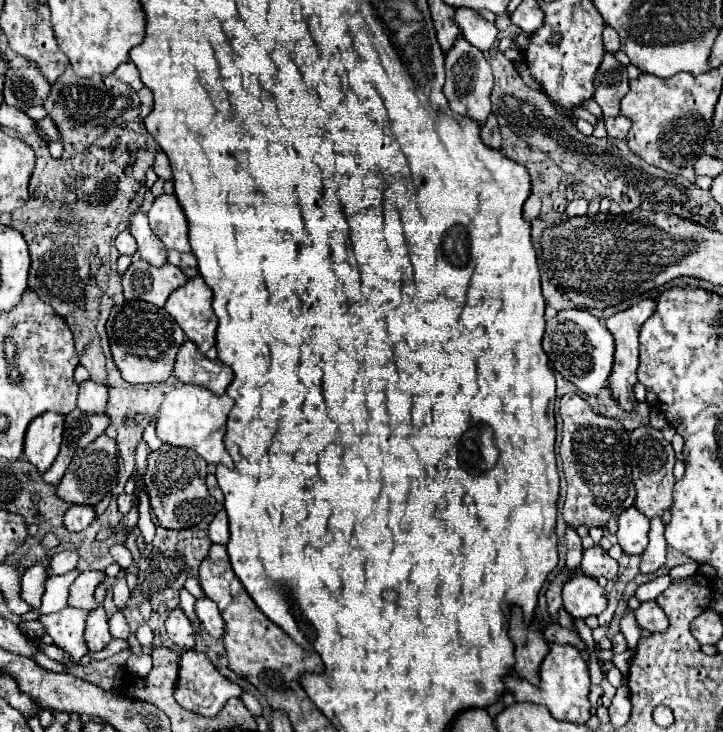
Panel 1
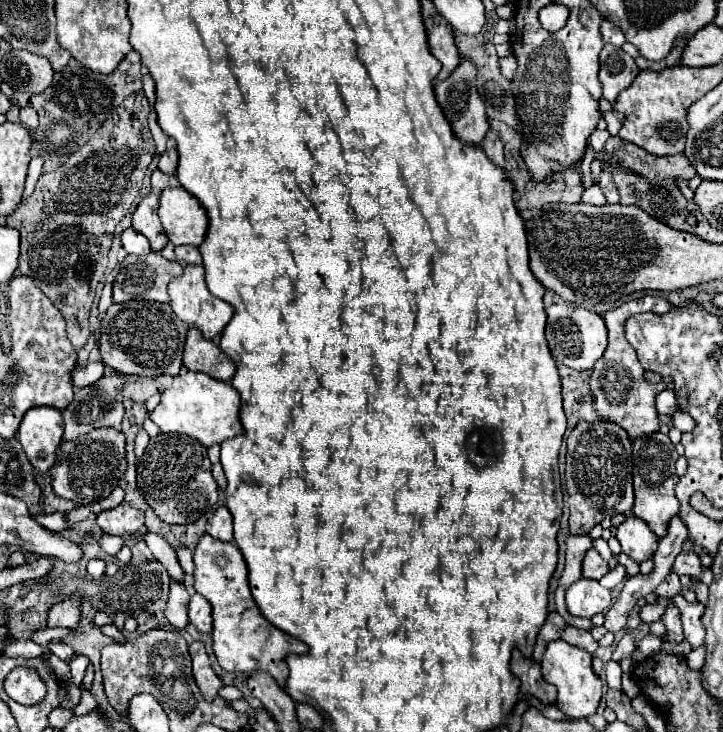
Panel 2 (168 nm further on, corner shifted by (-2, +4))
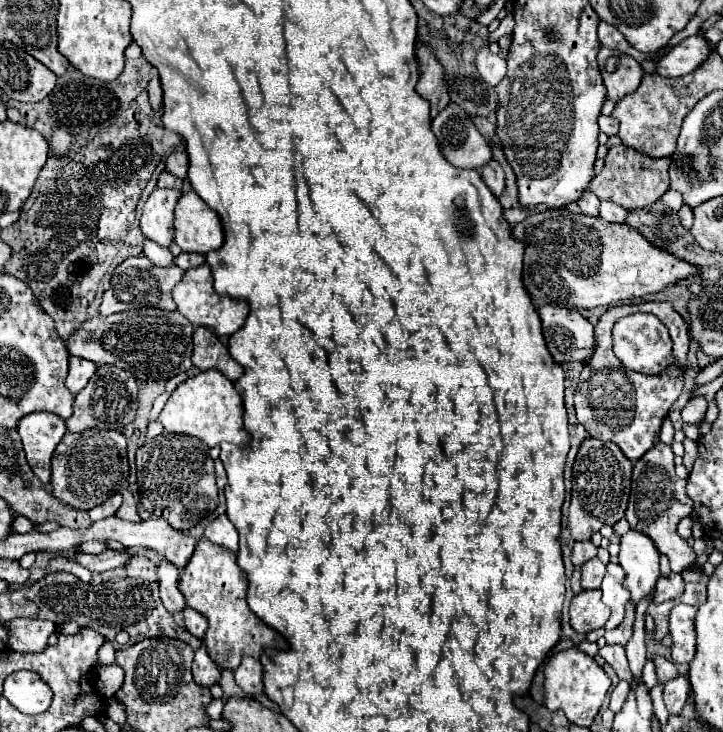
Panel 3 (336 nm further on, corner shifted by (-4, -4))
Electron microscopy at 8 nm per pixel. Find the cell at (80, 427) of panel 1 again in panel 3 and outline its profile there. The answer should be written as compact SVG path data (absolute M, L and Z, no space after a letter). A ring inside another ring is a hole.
M112 364L98 366L94 376L88 380L88 384L76 394L74 414L66 420L66 426L70 432L84 432L86 428L122 430L136 416L136 408L138 408L136 396L138 396L138 386L136 386L136 378L130 376L130 372Z

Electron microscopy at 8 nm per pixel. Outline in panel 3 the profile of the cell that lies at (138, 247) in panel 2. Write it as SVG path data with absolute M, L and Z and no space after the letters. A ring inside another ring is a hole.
M146 240L146 242L144 242L144 256L150 258L150 260L152 260L154 264L158 264L158 266L170 266L170 264L174 262L172 252L170 252L168 248L164 248L164 246L154 244L152 240Z

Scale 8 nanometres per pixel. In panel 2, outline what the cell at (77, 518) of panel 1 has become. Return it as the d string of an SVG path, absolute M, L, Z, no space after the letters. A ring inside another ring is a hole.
M54 512L54 514L44 514L44 516L36 516L36 522L40 522L46 530L52 530L56 534L64 534L70 530L68 524L68 512Z

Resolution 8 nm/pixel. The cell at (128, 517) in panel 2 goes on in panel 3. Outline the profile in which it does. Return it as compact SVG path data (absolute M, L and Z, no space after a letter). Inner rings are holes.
M124 490L124 492L122 492L122 496L124 496L124 500L122 500L122 506L118 508L116 516L118 516L118 518L122 518L122 520L130 520L130 522L140 522L142 518L138 516L137 503L134 502L132 494L130 494L128 490Z

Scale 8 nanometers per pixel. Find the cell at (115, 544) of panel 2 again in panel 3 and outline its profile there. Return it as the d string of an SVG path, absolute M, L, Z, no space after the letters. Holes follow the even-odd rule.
M88 540L88 542L82 542L76 550L78 552L86 552L86 554L100 554L100 552L104 552L108 546L104 544L104 542L96 542L96 540Z

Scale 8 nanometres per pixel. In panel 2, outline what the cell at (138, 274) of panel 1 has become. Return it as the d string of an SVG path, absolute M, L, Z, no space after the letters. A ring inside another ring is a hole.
M150 252L146 256L130 254L122 262L114 280L114 302L128 302L136 298L168 302L166 286L180 274L182 268L178 262L170 262L158 252Z

